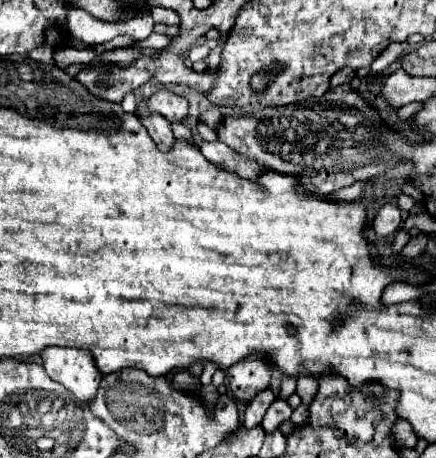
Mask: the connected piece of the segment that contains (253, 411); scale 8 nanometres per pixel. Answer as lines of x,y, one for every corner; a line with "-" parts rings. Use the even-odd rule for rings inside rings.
264,390
260,392
246,408
244,412
244,428
254,428
260,426
262,416
266,414
266,408
270,408
270,404
276,400
276,396
272,394
272,390

